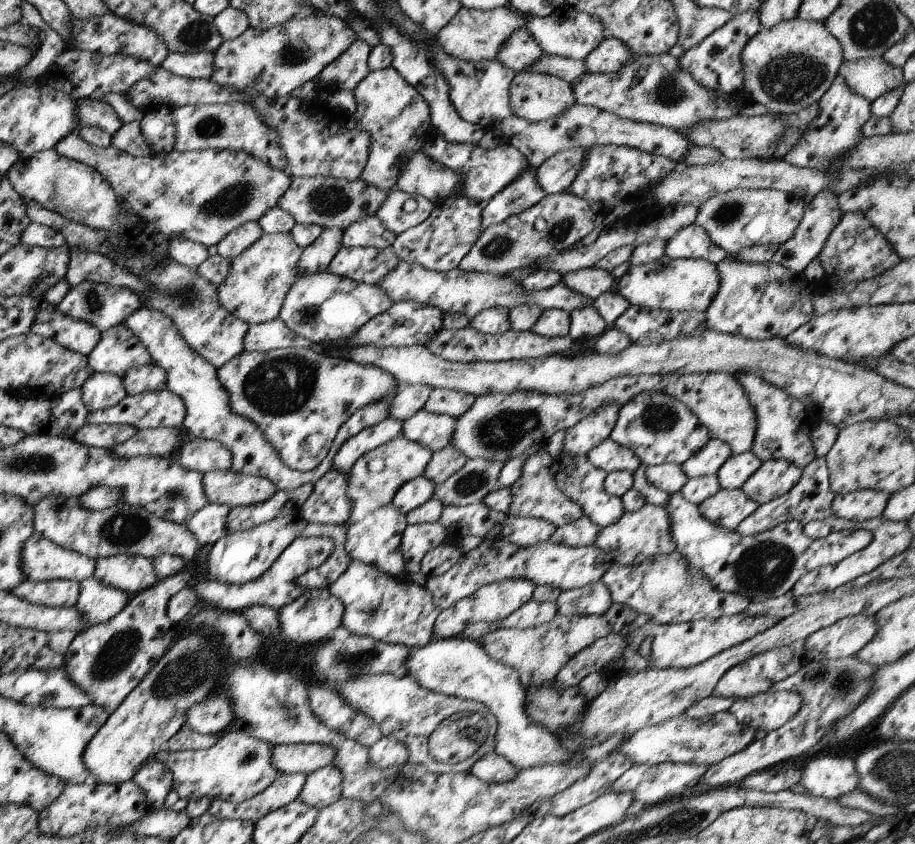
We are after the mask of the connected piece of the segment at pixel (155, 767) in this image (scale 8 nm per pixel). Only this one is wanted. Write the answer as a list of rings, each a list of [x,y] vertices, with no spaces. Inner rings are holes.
[[[155,758],[147,759],[130,781],[135,782],[139,790],[143,790],[145,804],[149,805],[151,810],[161,808],[165,796],[172,790],[171,770]]]

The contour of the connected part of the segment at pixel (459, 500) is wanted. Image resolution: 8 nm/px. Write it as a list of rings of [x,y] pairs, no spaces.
[[[466,459],[465,464],[440,483],[434,483],[432,497],[442,506],[465,506],[483,500],[485,494],[497,489],[501,462]]]

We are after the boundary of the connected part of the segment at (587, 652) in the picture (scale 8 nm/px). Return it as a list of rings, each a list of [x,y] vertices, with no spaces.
[[[613,632],[598,638],[563,664],[563,668],[555,675],[555,686],[569,688],[577,685],[588,674],[599,673],[603,666],[611,664],[611,660],[617,660],[623,654],[625,646],[625,637]]]

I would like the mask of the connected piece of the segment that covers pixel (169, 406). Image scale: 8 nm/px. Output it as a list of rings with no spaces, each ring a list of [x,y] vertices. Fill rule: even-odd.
[[[166,388],[157,392],[141,393],[135,396],[125,395],[115,406],[89,413],[89,424],[128,424],[133,428],[152,429],[157,427],[178,428],[186,415],[185,406],[178,396],[169,392]]]

